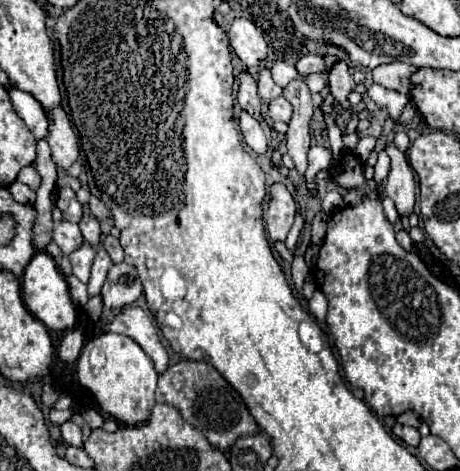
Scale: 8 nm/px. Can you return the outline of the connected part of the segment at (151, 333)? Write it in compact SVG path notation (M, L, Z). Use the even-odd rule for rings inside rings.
M125 306L111 322L99 322L97 328L101 332L117 332L133 338L155 362L155 370L163 372L167 368L167 350L163 348L158 333L158 327L148 312L139 306Z

